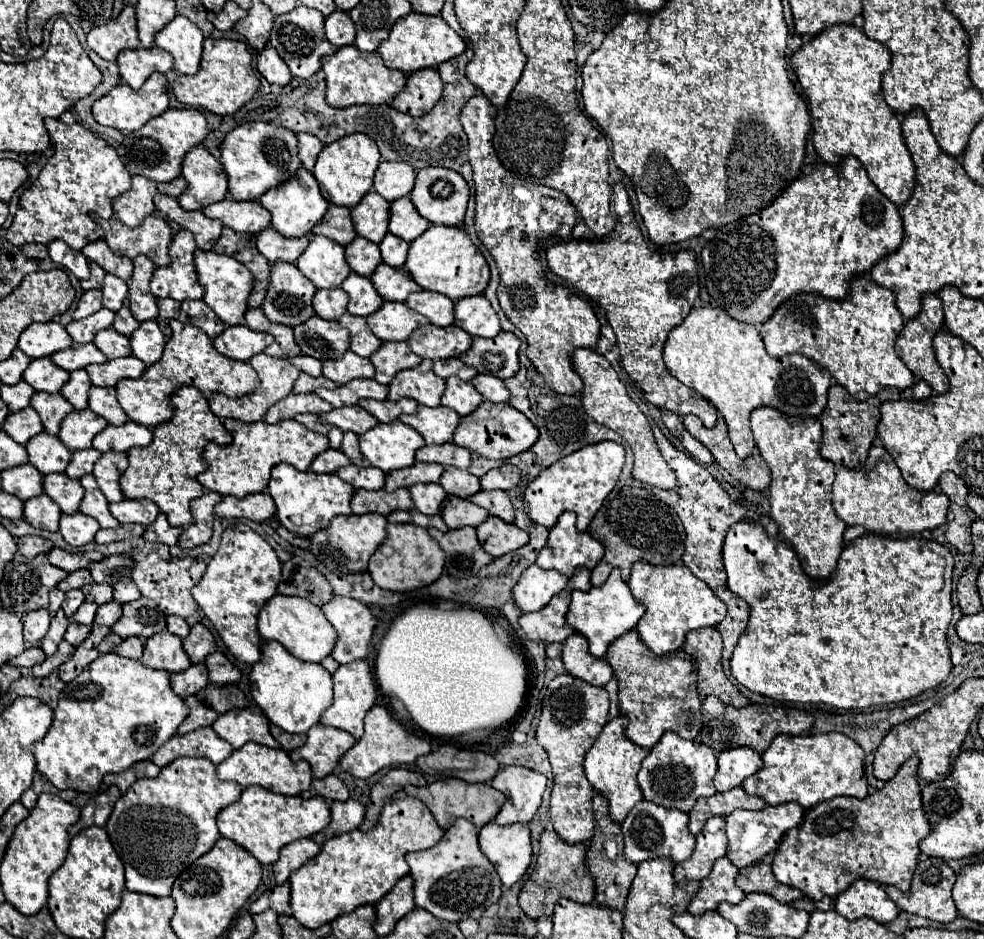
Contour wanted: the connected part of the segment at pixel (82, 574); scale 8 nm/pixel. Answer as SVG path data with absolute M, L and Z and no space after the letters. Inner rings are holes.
M78 569L78 571L70 573L64 581L60 581L60 583L58 583L58 589L64 591L64 593L68 593L68 591L72 591L72 589L84 587L86 583L92 583L90 571L88 571L88 569Z

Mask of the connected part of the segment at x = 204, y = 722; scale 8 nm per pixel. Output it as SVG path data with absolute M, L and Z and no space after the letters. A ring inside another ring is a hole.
M194 695L192 697L186 697L184 699L186 701L186 705L190 707L190 715L184 719L184 723L178 727L178 735L186 735L186 733L190 733L190 731L194 731L194 729L200 729L200 727L208 727L208 725L212 725L214 721L216 721L216 713L210 709L210 707L206 707L204 703L200 703Z

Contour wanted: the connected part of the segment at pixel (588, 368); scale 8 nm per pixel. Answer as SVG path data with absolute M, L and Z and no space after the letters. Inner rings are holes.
M576 349L574 351L574 367L576 373L582 377L584 381L584 391L582 391L582 405L586 409L586 413L600 425L616 431L618 435L622 435L628 445L632 447L634 453L634 469L632 469L632 477L652 485L652 487L660 487L660 489L674 489L676 483L676 475L674 471L668 467L668 463L662 459L662 453L658 451L658 445L654 441L652 429L648 419L644 417L644 413L638 409L638 405L628 397L622 381L618 379L618 373L614 371L614 367L606 361L604 355L598 355L592 349Z

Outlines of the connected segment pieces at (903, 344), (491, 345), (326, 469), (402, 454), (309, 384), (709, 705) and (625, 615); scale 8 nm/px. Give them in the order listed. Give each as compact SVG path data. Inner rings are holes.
M926 295L922 299L922 311L914 321L906 321L900 339L896 341L896 353L898 357L904 361L904 365L914 373L916 379L922 379L926 383L932 385L932 389L936 393L946 393L948 391L948 377L944 375L942 367L938 365L936 357L934 357L934 349L932 349L932 339L938 331L944 329L944 311L942 311L942 301L938 295Z
M498 333L494 339L474 337L470 351L460 359L474 367L478 373L488 373L498 379L508 379L518 373L518 347L520 339L514 333Z
M328 449L326 453L320 453L320 455L312 461L310 471L314 471L314 473L334 473L338 467L344 467L344 465L348 465L348 463L350 463L350 459L348 459L342 451Z
M398 419L388 425L378 423L374 429L360 435L360 449L364 457L386 473L410 467L414 463L416 449L424 445L426 443L418 431Z
M300 373L300 377L294 383L294 393L312 393L318 387L326 387L326 389L336 389L338 383L326 379L326 377L310 377L306 373Z
M718 697L704 699L702 717L704 717L704 725L698 735L698 741L712 747L712 751L716 751L716 753L734 749L734 747L750 747L758 753L764 753L776 735L780 735L780 733L802 735L802 733L810 731L812 723L814 723L812 715L808 715L806 711L796 709L796 707L770 707L770 705L752 703L742 709L736 709L732 705L724 705Z
M614 569L602 587L592 587L590 591L574 591L572 603L566 615L566 623L576 633L588 639L588 649L592 657L604 657L612 641L632 631L642 615L644 615L644 605L640 605L632 597L628 585L620 579L620 571Z

